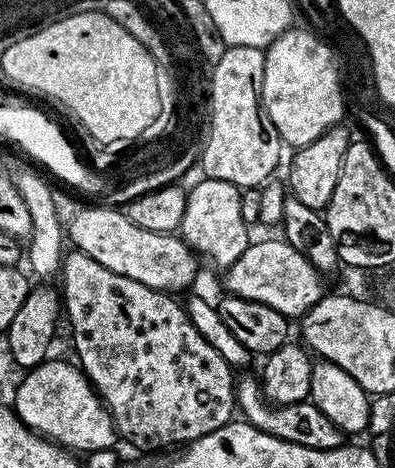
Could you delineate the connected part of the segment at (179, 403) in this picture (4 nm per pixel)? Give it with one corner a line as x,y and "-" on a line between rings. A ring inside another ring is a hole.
77,250
65,253
61,276
64,316
70,319
77,363
110,411
115,433
121,439
123,436
134,448
170,450
204,438
204,434
212,434
212,430
221,430
235,419
235,373
230,364
204,342
196,326
192,326
185,307
177,304
173,295
132,282
132,278
124,278
124,274
112,274
108,266
100,266
96,258
88,258
88,254

